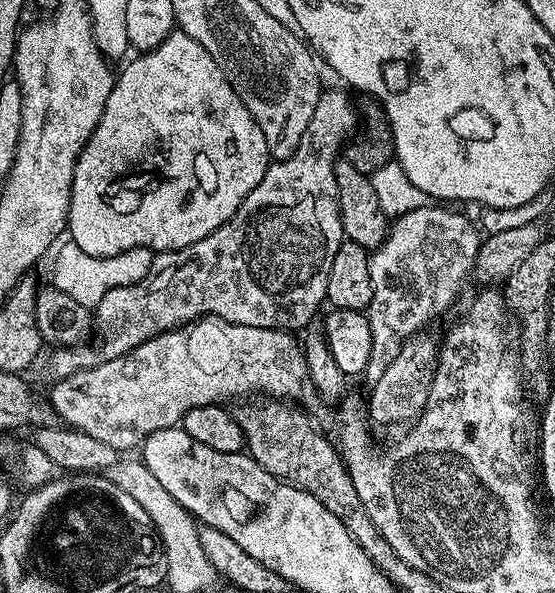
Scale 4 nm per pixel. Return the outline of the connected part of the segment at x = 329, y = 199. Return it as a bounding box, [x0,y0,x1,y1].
[46,90,360,381]

